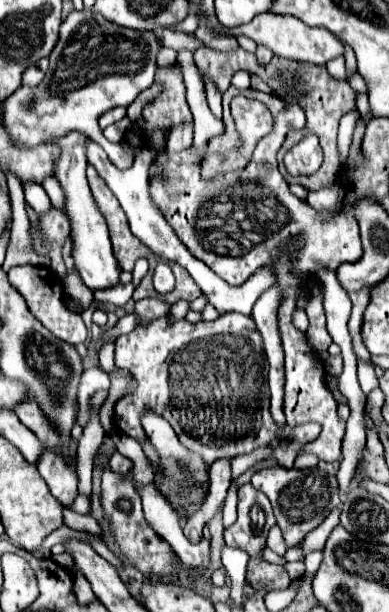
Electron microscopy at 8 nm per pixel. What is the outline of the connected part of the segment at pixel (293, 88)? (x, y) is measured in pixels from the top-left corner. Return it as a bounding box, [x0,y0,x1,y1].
[262,57,356,191]

